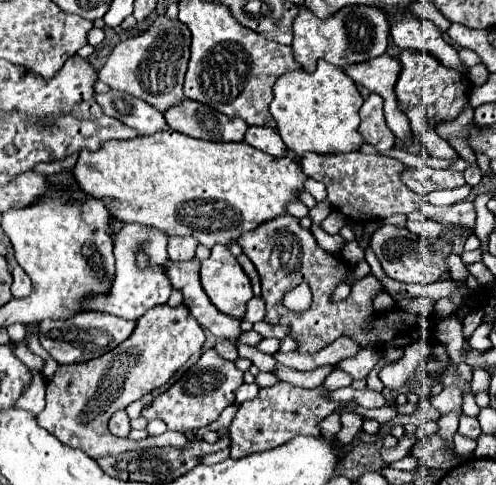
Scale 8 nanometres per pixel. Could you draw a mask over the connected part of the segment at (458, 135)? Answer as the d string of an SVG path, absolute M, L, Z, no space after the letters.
M467 106L455 120L439 122L439 124L435 126L435 130L437 130L437 134L439 134L443 140L447 140L447 142L459 152L459 156L461 156L465 162L469 162L471 168L477 168L477 166L479 166L479 164L477 164L477 158L475 158L473 150L467 146L467 142L463 140L463 138L467 136L465 126L467 126L471 120L473 120L473 108Z

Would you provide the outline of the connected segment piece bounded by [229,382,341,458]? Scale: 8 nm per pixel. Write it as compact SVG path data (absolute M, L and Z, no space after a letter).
M279 382L271 388L261 388L255 400L247 400L239 406L239 412L229 426L231 458L243 458L253 452L281 446L297 434L319 436L317 424L341 406L339 402L325 400L325 394L327 390L323 386L315 390L305 390L305 388L287 384L287 382Z

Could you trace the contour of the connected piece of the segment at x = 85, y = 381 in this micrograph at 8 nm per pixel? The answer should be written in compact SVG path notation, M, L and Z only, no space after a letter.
M169 304L157 306L157 308L149 310L149 312L145 312L143 318L137 320L137 328L135 328L135 332L131 334L131 338L127 342L123 342L121 346L109 350L105 356L99 356L99 358L89 360L85 364L59 366L55 376L47 384L47 406L37 416L37 422L43 428L47 428L55 438L59 438L63 444L67 444L71 448L81 448L85 454L89 454L95 460L101 458L101 456L117 456L117 454L127 452L127 450L166 446L182 448L189 440L181 432L167 430L160 436L148 436L144 440L133 441L129 438L111 436L108 422L113 412L126 409L127 404L131 404L133 400L139 400L143 394L153 392L155 388L163 386L203 346L203 342L205 342L205 334L201 330L199 322L189 314L189 310L185 310L185 304L179 304L175 308L171 308Z

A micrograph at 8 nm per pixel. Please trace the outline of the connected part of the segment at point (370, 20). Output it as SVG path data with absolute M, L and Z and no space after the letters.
M297 4L297 16L293 20L293 58L301 64L303 70L313 72L319 58L343 68L345 64L365 62L369 58L381 56L387 48L387 38L391 30L391 14L377 6L345 6L337 14L321 20L307 6Z

